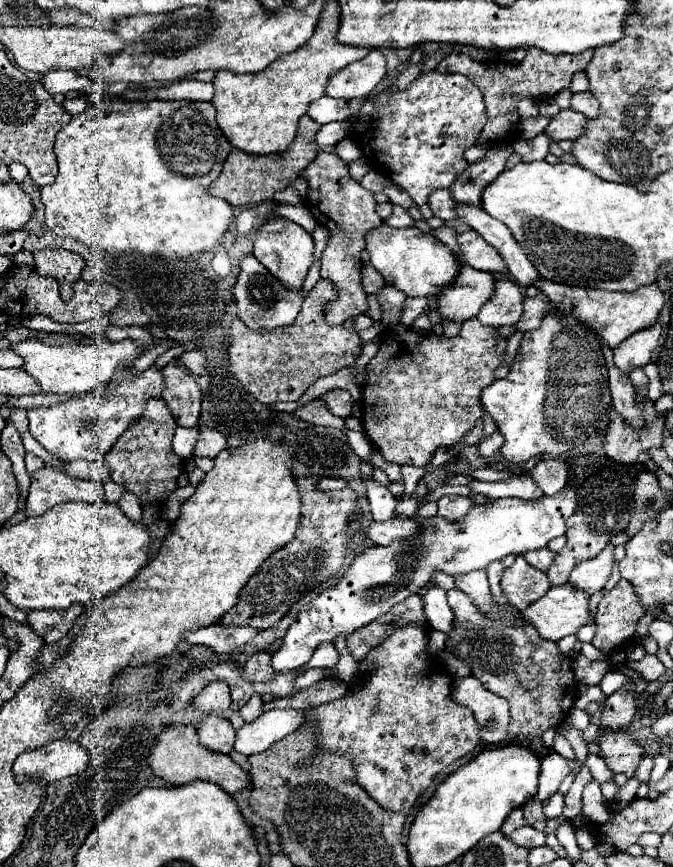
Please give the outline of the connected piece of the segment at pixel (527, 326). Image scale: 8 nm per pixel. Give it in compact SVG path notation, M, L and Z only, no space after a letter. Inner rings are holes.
M540 292L536 298L524 298L524 312L520 316L520 320L514 324L516 332L530 332L536 330L546 314L548 308L548 300L546 296Z

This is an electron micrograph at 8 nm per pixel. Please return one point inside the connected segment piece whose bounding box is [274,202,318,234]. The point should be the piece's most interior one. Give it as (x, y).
(300, 214)

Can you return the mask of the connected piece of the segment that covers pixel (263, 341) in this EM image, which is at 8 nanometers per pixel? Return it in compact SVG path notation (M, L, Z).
M320 278L318 284L306 294L304 306L292 326L278 328L274 332L252 332L240 320L232 322L230 370L262 404L298 400L320 376L338 372L344 366L354 364L354 360L362 352L358 334L346 330L344 326L330 326L322 316L320 304L336 298L334 284Z

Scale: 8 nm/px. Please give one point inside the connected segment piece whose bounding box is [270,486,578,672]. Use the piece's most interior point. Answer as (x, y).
(383, 576)

